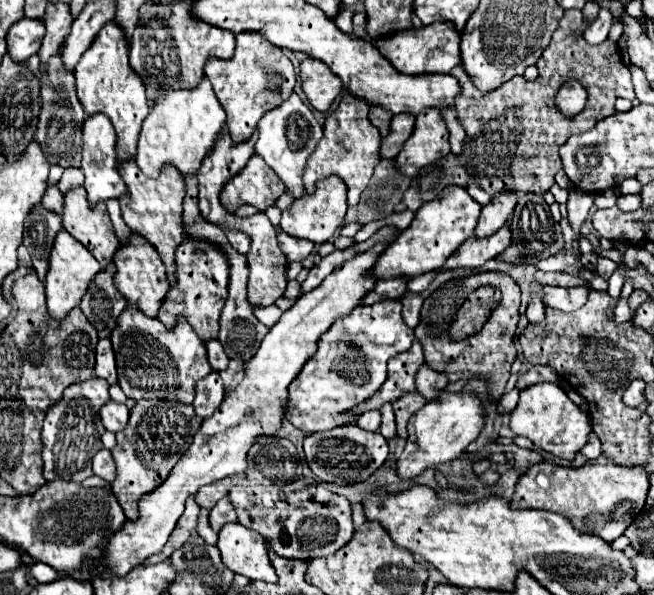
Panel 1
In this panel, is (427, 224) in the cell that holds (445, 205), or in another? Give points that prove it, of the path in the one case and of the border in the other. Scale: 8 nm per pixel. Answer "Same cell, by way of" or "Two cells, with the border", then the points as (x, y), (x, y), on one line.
Same cell, by way of (435, 213)

